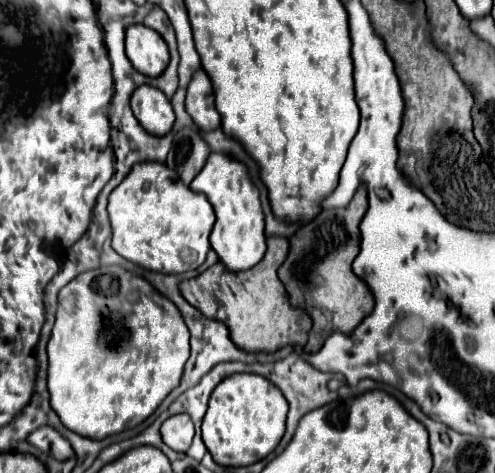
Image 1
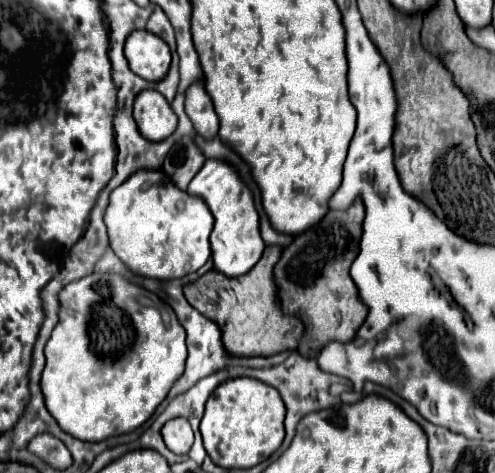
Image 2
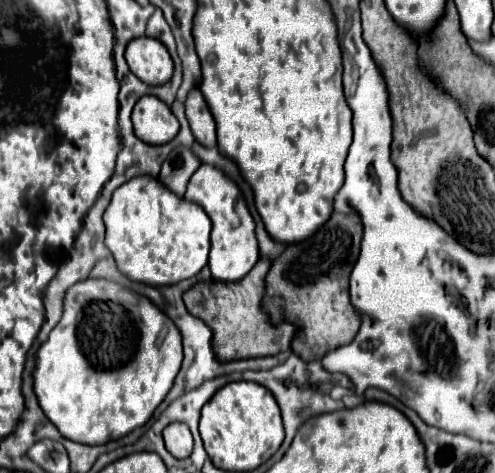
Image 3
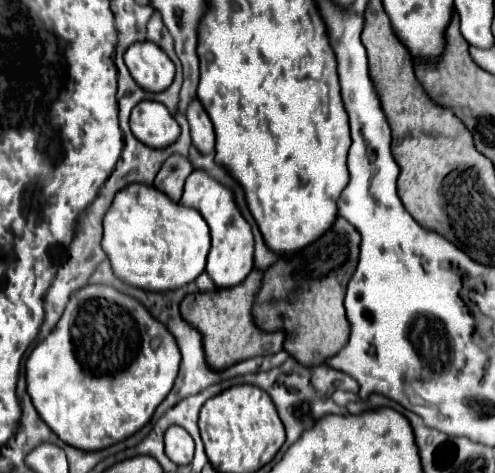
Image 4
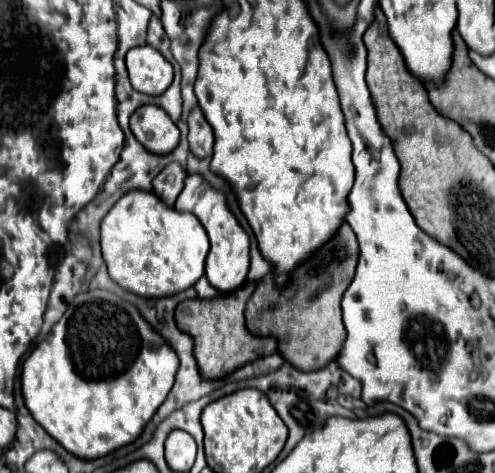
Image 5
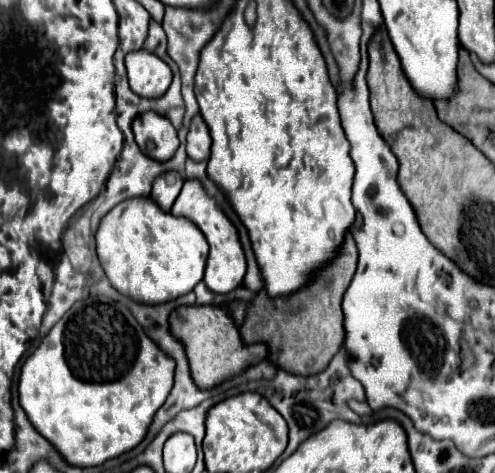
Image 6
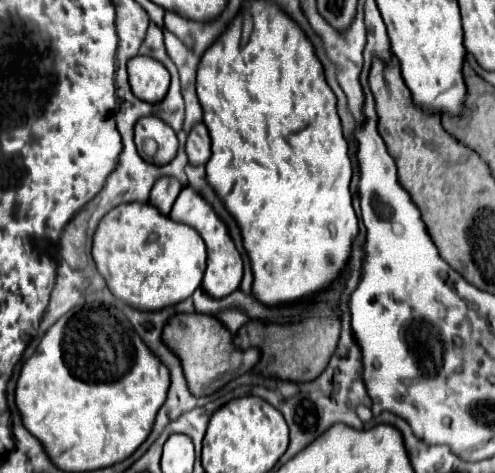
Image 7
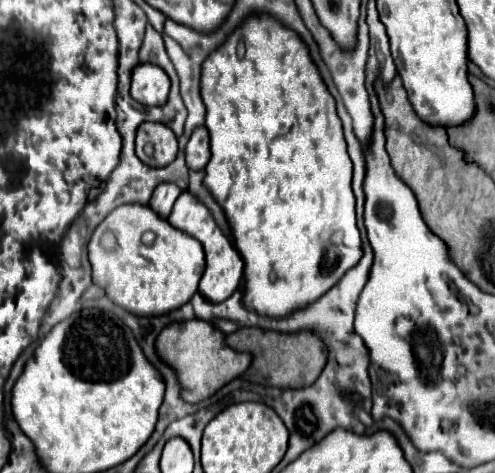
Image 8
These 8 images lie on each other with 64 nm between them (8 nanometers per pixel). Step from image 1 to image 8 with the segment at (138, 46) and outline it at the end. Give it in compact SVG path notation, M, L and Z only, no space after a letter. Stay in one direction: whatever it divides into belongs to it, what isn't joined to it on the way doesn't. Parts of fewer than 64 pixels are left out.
M138 62L132 70L132 98L144 106L162 106L170 92L168 74L150 62Z

